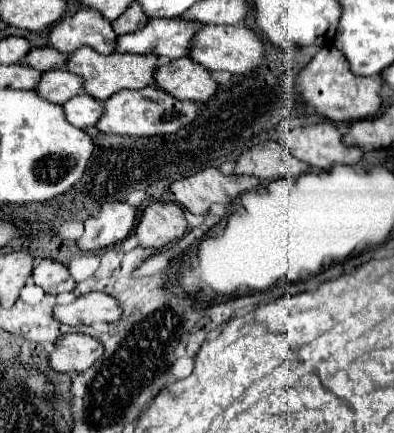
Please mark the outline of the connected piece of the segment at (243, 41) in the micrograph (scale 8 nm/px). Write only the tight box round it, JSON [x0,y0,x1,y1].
[190,24,266,74]

